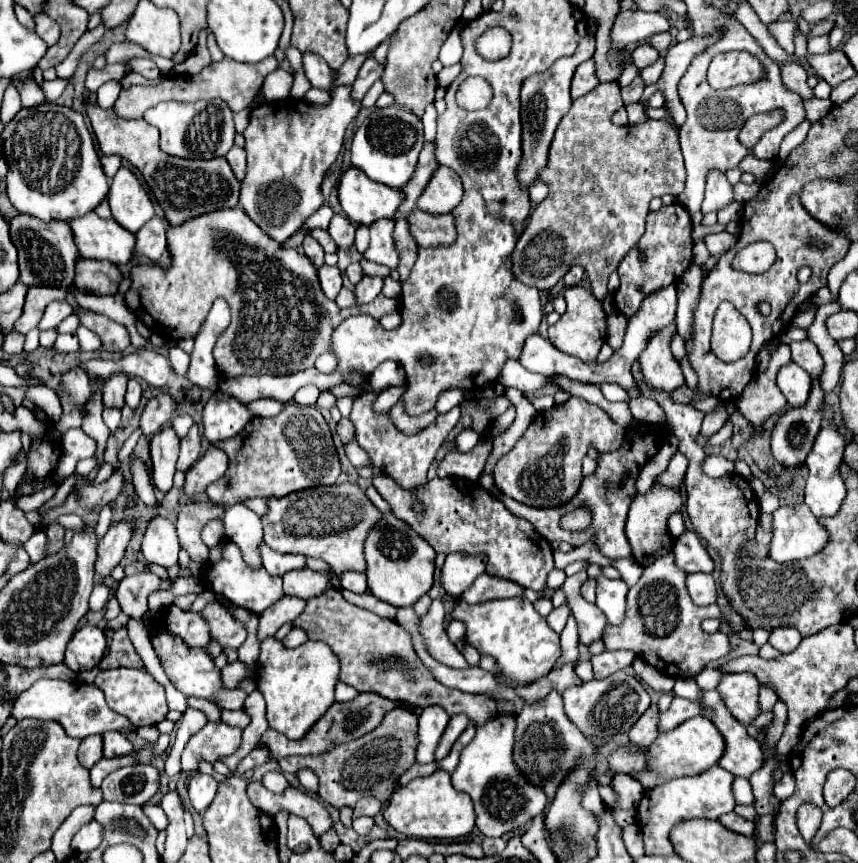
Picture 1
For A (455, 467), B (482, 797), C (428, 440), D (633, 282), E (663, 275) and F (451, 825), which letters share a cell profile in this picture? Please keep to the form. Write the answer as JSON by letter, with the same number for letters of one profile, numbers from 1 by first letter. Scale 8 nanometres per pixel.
{"A":1,"B":2,"C":3,"D":4,"E":4,"F":5}

